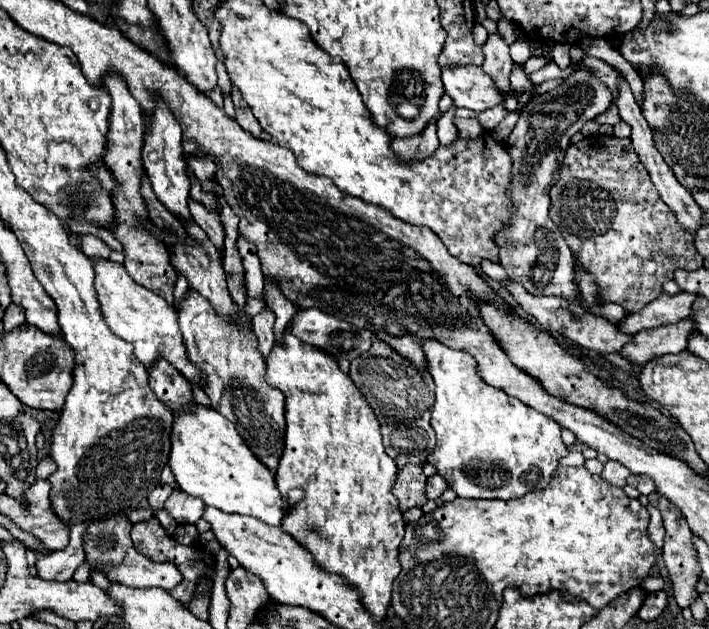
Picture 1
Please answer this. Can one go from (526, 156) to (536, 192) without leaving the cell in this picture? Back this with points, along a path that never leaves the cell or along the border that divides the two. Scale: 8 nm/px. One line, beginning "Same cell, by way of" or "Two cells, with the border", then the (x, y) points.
Same cell, by way of (532, 174)

